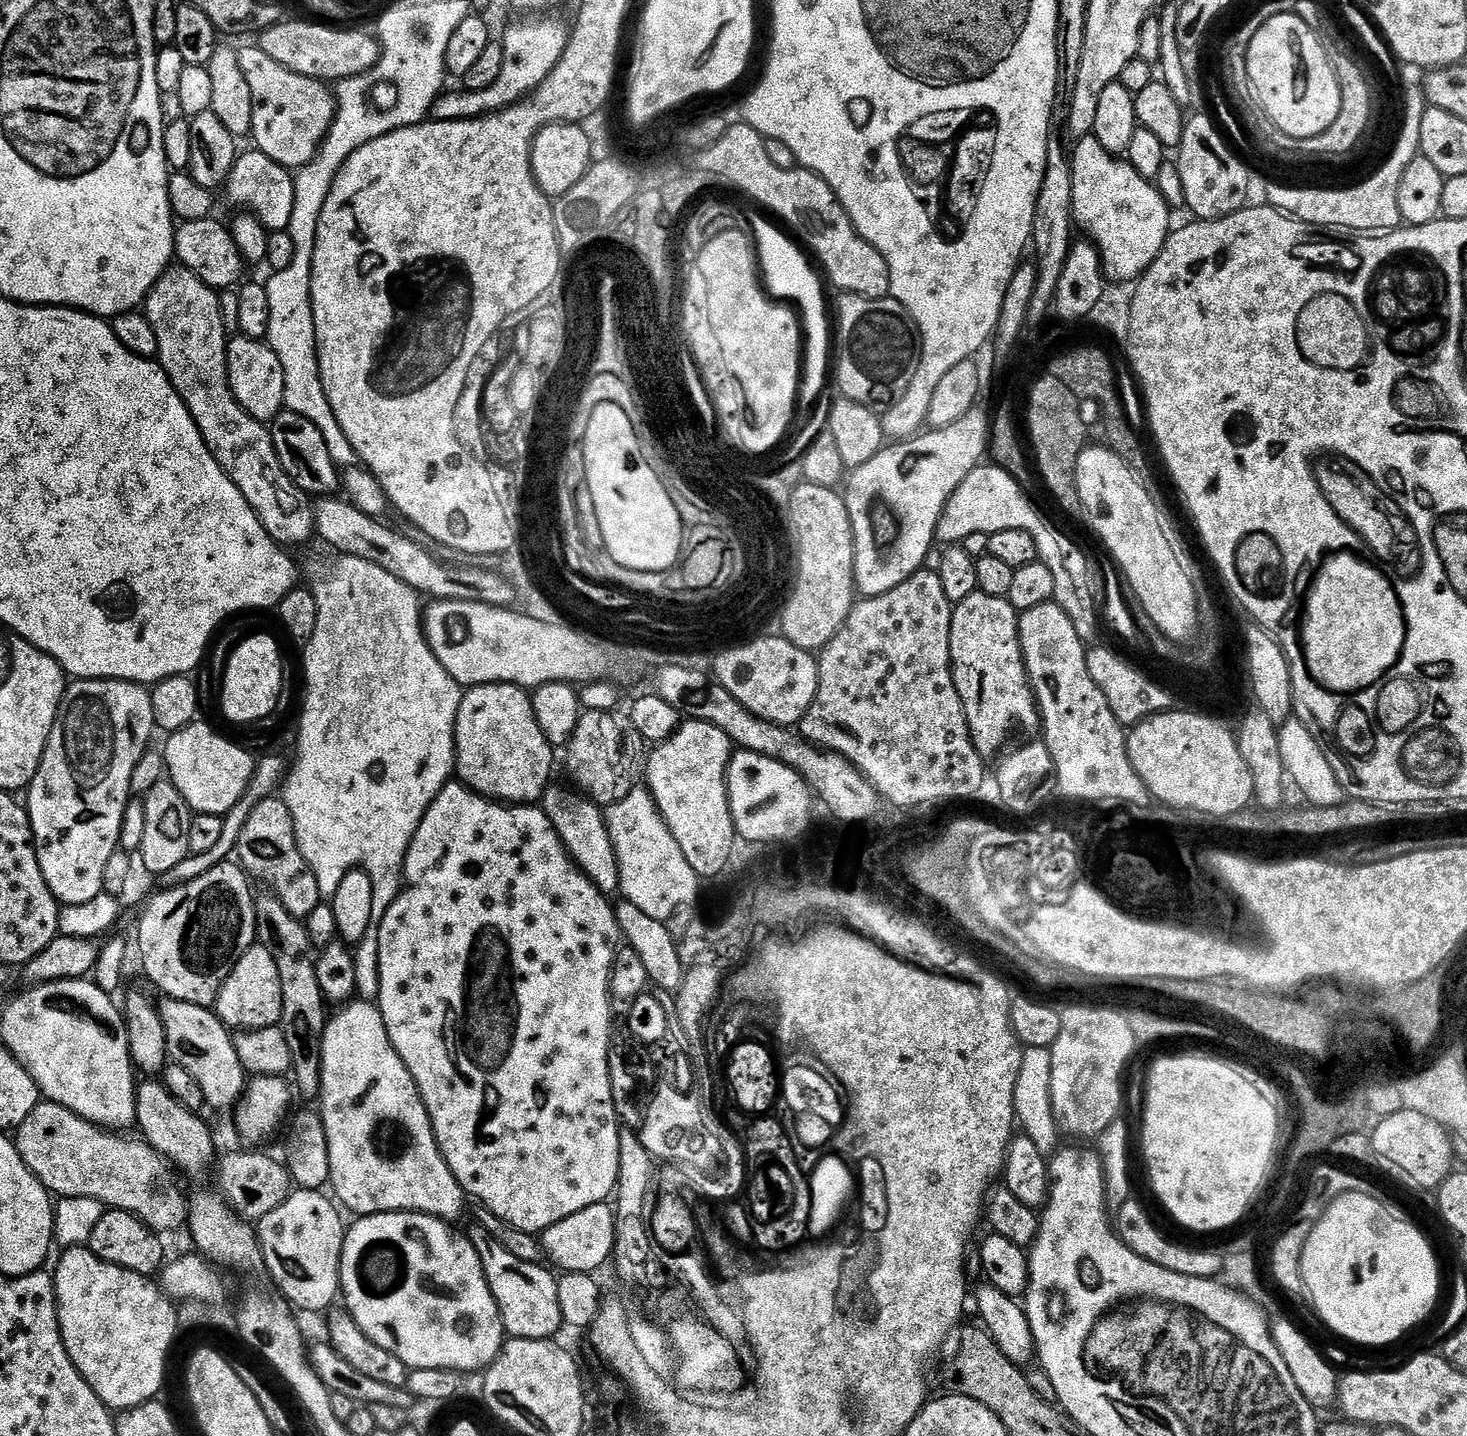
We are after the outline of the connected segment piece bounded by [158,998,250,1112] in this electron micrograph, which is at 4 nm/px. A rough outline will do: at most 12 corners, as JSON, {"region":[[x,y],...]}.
{"region":[[158,1004],[171,1063],[224,1112],[250,1077],[212,1008]]}

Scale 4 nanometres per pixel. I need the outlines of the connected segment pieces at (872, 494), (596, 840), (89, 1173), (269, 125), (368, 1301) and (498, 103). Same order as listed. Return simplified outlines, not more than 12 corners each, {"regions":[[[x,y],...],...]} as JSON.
{"regions":[[[989,409],[851,469],[857,593],[925,567]],[[571,787],[543,810],[569,858],[599,892],[620,886],[605,813]],[[42,1102],[15,1129],[60,1198],[188,1219],[177,1169],[147,1140]],[[239,49],[251,143],[283,168],[320,152],[336,116],[327,83]],[[425,1212],[344,1233],[342,1300],[408,1369],[506,1343],[467,1235]],[[556,14],[504,32],[502,74],[436,99],[432,120],[476,120],[519,104],[558,66],[572,36]]]}

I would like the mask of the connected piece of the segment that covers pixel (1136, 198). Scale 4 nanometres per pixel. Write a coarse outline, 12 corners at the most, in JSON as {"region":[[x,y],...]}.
{"region":[[1093,135],[1070,152],[1072,219],[1104,275],[1136,282],[1168,241],[1153,181]]}

